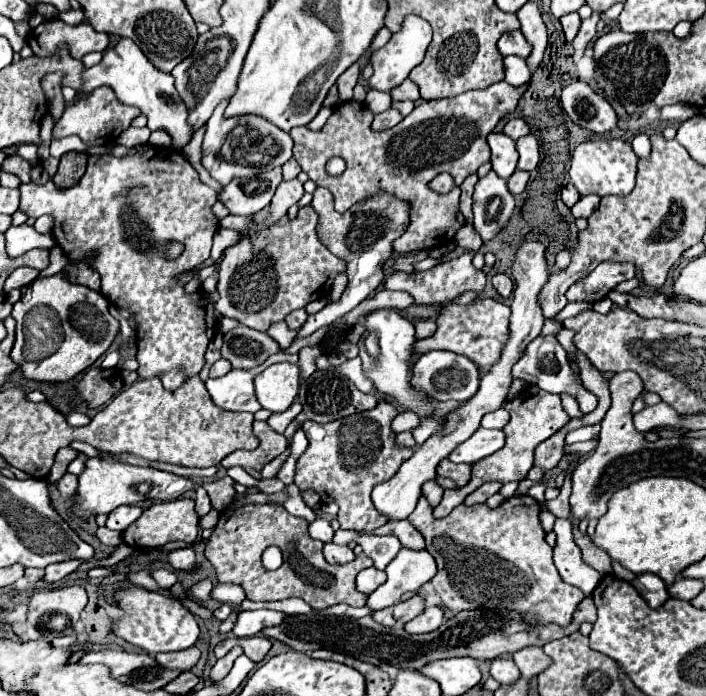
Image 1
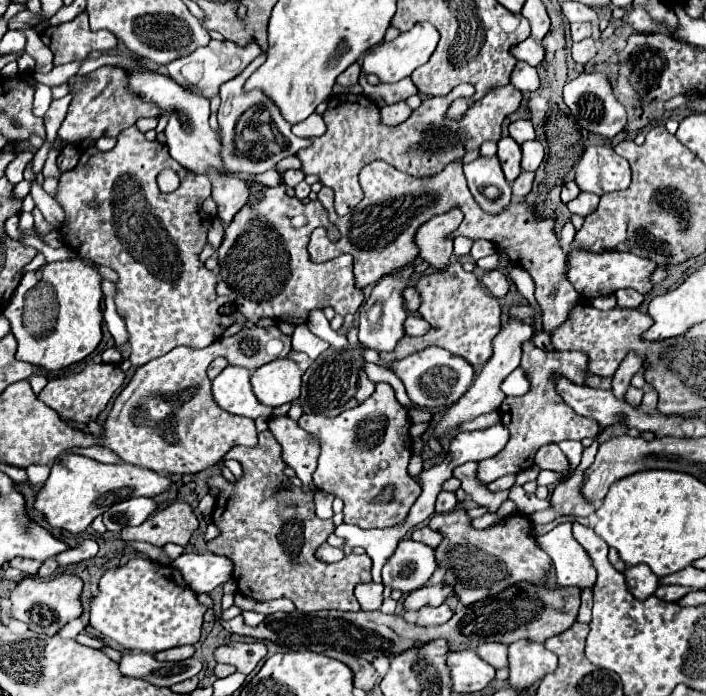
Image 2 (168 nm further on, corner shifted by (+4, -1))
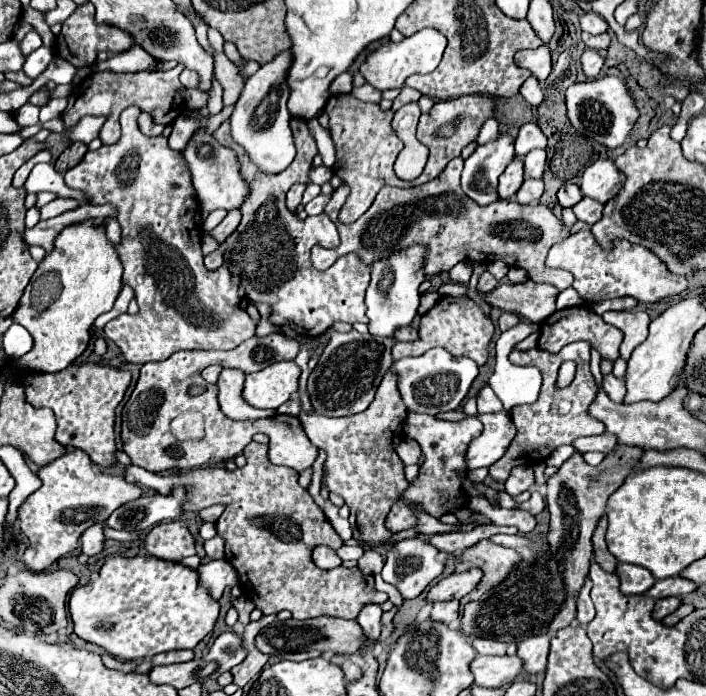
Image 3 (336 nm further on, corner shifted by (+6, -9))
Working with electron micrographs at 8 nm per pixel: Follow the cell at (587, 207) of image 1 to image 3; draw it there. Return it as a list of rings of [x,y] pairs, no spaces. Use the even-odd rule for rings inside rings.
[[[584,197],[584,199],[580,199],[580,203],[576,203],[572,207],[572,211],[586,225],[594,225],[602,217],[602,207],[604,207],[602,203],[598,203],[598,201],[590,199],[590,197]]]

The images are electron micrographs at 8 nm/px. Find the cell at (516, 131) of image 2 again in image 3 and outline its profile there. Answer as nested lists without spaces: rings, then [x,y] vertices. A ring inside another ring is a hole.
[[[526,123],[520,127],[520,133],[516,137],[516,155],[524,157],[528,151],[532,149],[546,149],[546,135],[542,133],[542,129],[536,123]]]

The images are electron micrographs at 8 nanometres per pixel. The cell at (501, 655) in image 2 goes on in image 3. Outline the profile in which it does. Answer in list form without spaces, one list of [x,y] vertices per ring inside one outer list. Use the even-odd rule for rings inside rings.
[[[474,637],[474,649],[476,649],[478,655],[504,655],[506,653],[506,643],[496,641],[496,639]]]

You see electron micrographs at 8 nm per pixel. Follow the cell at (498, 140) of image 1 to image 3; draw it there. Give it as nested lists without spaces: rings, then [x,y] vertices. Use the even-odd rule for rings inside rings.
[[[514,159],[514,163],[510,163],[510,167],[506,167],[506,171],[500,175],[498,197],[500,199],[510,199],[512,195],[516,195],[516,191],[522,185],[522,175],[524,175],[522,161],[520,159]]]

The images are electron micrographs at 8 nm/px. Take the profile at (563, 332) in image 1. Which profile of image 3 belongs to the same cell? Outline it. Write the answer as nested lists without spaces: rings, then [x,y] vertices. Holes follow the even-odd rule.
[[[452,159],[446,169],[420,187],[382,187],[378,191],[372,207],[354,223],[344,225],[338,221],[338,211],[342,209],[350,187],[340,185],[330,203],[326,205],[326,215],[336,223],[340,231],[340,245],[336,249],[314,247],[312,263],[316,269],[326,269],[322,263],[336,261],[348,251],[360,255],[368,265],[374,259],[382,259],[382,255],[390,255],[390,251],[398,251],[402,247],[410,247],[410,243],[426,243],[430,245],[430,255],[426,255],[426,275],[438,275],[450,271],[456,263],[470,259],[472,263],[490,263],[496,259],[506,261],[510,267],[522,267],[528,271],[528,277],[536,283],[550,283],[558,291],[564,291],[572,285],[570,271],[564,269],[548,269],[546,255],[552,245],[564,241],[570,231],[564,223],[546,207],[546,205],[520,205],[518,201],[506,199],[498,203],[490,203],[486,207],[474,203],[460,187],[460,173],[464,167],[464,159]]]

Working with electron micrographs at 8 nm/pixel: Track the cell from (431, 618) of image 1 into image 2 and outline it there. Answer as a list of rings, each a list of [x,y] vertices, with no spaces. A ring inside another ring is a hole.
[[[442,603],[440,607],[424,607],[418,611],[418,619],[416,625],[420,627],[434,627],[434,625],[442,625],[452,617],[452,611],[446,603]]]

